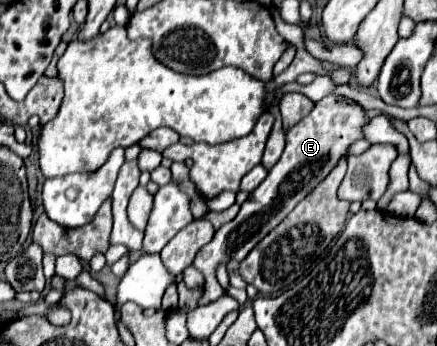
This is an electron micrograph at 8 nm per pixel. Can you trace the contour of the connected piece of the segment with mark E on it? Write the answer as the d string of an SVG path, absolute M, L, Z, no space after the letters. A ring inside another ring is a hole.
M327 94L323 100L315 102L313 110L291 130L287 130L285 152L281 160L271 168L267 178L249 194L245 204L240 206L239 214L225 226L221 226L213 240L201 248L195 258L195 268L207 278L205 290L197 306L215 302L225 294L225 289L215 280L215 268L221 262L243 260L335 166L341 158L347 158L349 146L363 136L363 126L369 124L365 110L355 102L343 102L337 94Z

